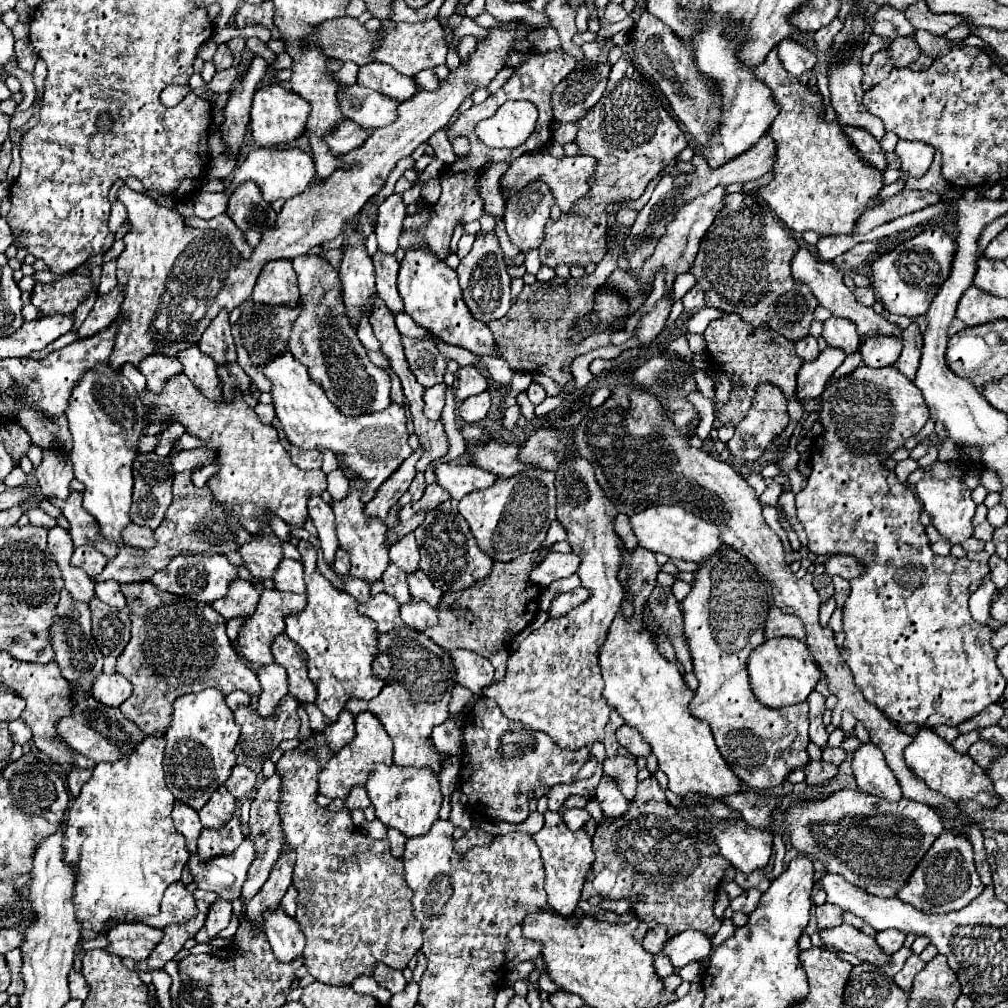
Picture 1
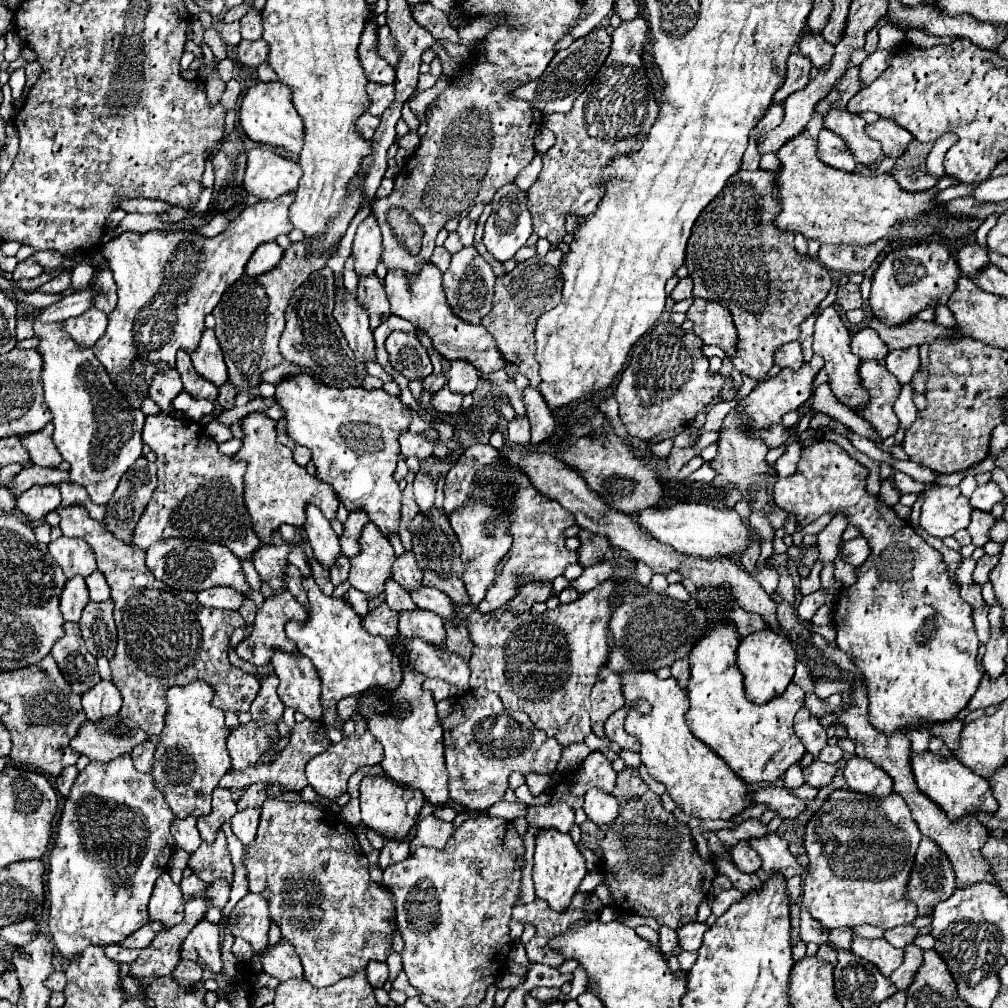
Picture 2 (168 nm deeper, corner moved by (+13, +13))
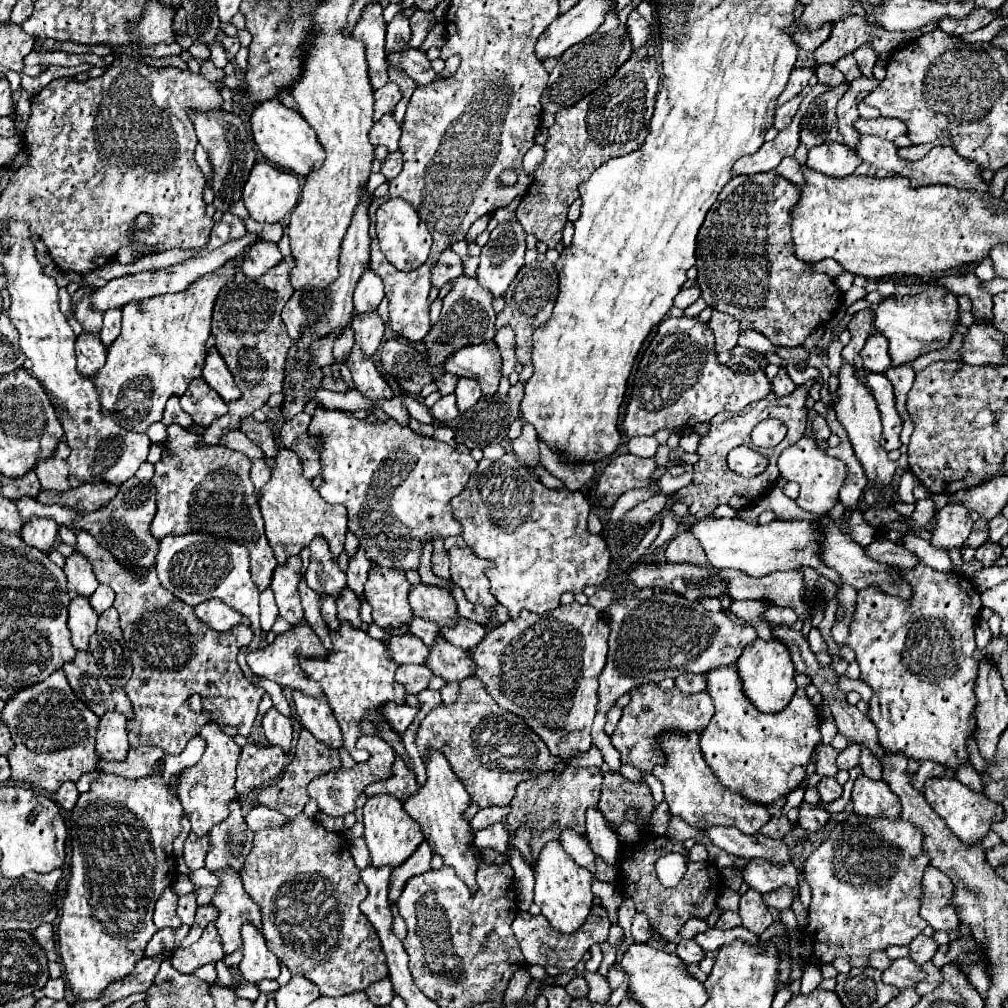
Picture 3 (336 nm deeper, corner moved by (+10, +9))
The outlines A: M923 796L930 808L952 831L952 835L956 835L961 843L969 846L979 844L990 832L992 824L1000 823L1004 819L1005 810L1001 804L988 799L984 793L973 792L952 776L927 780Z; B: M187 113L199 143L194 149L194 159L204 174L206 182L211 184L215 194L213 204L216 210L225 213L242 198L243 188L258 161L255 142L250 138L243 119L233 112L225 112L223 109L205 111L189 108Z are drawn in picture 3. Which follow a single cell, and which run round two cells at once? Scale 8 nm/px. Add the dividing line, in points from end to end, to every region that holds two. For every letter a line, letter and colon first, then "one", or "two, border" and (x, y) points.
A: one
B: two, border (199, 142), (209, 154), (208, 159), (213, 173), (211, 184)

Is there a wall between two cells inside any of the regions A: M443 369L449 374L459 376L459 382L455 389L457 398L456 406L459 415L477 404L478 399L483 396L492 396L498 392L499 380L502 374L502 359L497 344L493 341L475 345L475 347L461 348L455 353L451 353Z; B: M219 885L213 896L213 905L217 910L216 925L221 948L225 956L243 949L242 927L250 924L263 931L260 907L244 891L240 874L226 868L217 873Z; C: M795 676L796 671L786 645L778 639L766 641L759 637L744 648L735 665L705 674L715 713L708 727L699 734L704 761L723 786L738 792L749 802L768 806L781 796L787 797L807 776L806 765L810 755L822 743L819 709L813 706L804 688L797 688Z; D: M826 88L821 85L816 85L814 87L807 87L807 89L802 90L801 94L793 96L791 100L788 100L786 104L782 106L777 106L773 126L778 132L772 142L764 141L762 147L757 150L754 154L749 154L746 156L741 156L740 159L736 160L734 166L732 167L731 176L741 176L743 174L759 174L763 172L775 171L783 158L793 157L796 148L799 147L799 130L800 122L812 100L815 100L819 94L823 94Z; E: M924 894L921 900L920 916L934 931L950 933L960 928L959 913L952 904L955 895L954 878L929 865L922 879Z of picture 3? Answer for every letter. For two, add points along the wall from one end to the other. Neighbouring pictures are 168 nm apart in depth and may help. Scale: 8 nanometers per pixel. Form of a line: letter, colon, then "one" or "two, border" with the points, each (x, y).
A: two, border (459, 378), (462, 376), (471, 377), (479, 385), (480, 392), (483, 395)
B: one
C: two, border (735, 665), (743, 695), (761, 711), (781, 710), (797, 688)
D: two, border (801, 94), (802, 101), (799, 108), (785, 128), (779, 131)
E: one

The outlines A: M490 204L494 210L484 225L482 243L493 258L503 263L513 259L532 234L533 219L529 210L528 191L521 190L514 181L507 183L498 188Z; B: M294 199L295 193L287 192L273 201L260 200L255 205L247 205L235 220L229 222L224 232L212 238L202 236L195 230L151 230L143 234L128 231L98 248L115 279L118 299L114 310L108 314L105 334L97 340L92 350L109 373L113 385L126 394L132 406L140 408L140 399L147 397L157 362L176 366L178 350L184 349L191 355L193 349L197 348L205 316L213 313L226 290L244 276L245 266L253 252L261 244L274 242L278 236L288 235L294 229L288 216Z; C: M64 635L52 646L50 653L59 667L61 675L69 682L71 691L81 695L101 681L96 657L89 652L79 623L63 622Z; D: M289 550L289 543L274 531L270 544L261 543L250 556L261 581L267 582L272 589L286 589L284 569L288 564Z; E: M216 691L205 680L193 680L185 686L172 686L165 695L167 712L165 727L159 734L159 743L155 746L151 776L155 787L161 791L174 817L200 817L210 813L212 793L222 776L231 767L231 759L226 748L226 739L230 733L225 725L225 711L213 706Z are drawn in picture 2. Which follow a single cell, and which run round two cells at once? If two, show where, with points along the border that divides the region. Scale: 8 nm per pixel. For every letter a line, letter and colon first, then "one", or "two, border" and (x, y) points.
A: one
B: one
C: one
D: one
E: one

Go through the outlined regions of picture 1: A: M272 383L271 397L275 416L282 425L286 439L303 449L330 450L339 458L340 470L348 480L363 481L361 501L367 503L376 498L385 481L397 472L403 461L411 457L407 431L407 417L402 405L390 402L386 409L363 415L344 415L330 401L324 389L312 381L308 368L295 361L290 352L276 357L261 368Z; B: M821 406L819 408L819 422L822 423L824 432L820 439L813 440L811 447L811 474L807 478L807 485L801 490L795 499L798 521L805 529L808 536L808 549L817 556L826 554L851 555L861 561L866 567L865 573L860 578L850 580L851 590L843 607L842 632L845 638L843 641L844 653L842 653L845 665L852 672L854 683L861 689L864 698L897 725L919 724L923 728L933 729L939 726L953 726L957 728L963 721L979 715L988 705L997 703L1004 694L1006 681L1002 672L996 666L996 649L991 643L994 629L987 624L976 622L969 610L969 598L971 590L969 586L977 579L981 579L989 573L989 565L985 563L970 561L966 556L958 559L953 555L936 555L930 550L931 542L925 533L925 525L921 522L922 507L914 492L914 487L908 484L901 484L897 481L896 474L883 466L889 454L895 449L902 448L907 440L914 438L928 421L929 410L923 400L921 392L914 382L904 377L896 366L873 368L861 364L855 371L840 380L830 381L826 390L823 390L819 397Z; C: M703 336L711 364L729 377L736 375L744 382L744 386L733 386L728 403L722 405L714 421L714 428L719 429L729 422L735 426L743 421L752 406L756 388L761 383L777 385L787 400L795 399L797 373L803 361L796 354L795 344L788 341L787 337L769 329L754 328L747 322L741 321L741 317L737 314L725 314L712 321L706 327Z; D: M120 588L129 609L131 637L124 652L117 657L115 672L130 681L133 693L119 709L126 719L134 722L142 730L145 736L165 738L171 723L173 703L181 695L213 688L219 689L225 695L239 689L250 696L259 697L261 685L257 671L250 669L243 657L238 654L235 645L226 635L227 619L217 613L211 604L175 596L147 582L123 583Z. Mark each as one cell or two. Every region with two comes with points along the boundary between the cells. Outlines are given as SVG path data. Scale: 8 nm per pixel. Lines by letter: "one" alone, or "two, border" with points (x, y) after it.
A: one
B: one
C: one
D: one

